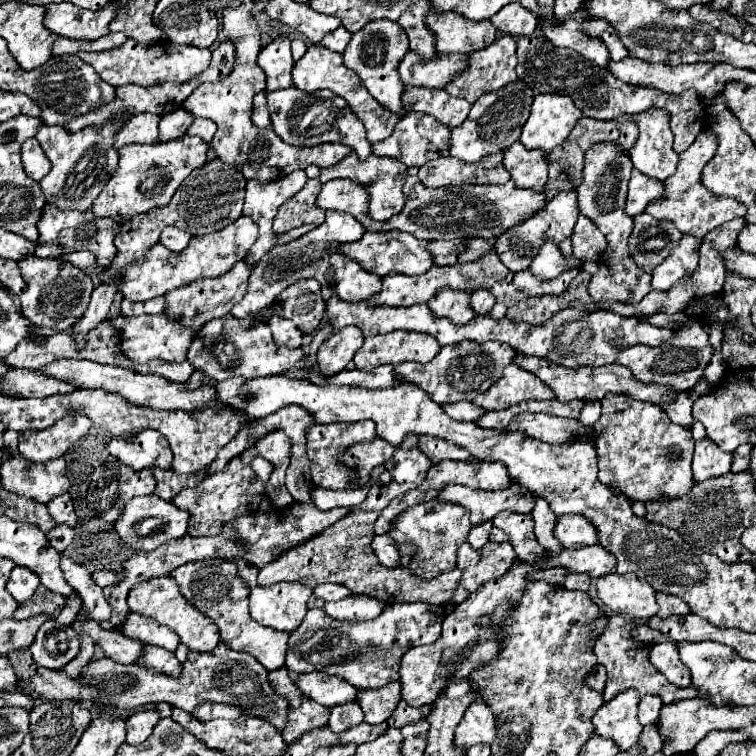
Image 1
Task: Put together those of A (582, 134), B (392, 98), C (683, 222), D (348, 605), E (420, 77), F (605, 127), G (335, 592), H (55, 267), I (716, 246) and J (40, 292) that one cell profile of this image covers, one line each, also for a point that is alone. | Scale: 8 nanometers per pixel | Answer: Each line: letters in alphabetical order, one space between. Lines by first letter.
A F
B
C
D
E
G
H J
I

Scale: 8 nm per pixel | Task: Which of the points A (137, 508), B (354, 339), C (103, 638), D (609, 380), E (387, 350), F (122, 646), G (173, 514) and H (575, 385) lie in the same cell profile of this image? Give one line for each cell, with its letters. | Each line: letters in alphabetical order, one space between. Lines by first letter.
A G
B
C F
D H
E

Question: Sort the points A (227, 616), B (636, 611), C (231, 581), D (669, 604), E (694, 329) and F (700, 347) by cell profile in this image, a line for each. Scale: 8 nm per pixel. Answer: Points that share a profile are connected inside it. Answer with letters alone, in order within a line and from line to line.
A C
B
D
E F

